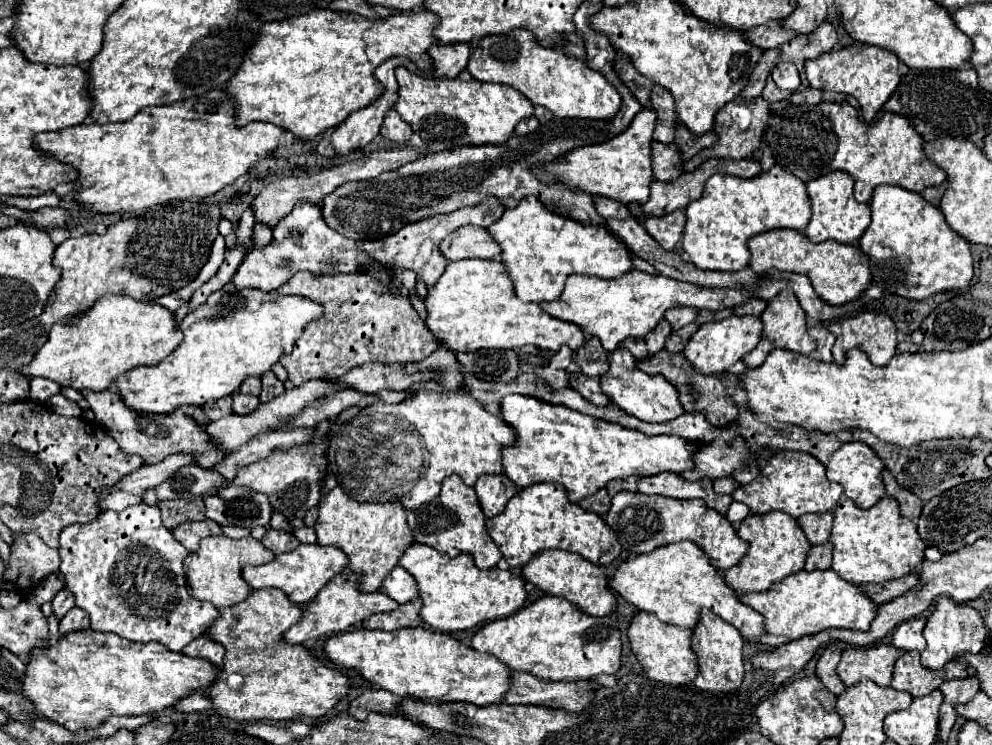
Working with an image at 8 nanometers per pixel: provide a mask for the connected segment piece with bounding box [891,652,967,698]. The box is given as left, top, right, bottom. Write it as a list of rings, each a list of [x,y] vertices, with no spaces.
[[[905,652],[903,658],[895,662],[891,688],[905,690],[917,698],[917,696],[927,696],[929,692],[937,690],[941,682],[945,680],[965,678],[965,676],[967,676],[967,666],[963,662],[953,660],[939,670],[929,670],[921,664],[919,652]]]

